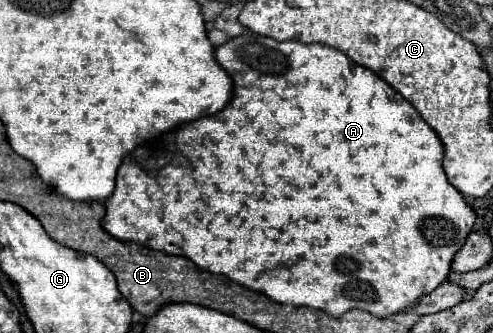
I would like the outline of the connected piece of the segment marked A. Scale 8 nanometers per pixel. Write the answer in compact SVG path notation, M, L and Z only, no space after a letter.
M243 33L235 39L229 39L225 45L219 45L215 49L215 57L217 61L221 63L221 67L233 77L233 83L235 83L235 95L231 99L231 103L215 113L215 115L209 115L209 117L203 117L203 119L197 119L193 123L187 123L183 127L179 127L175 133L169 133L167 139L165 139L165 151L161 153L155 153L155 151L147 151L147 149L139 149L135 151L135 155L129 155L123 165L119 167L119 173L117 173L117 187L113 191L113 195L105 201L105 207L107 207L107 215L103 217L101 225L103 229L113 235L115 239L119 241L133 241L133 243L139 243L143 247L151 247L151 249L157 249L157 251L163 251L167 255L183 255L187 259L191 259L197 267L201 267L203 271L211 271L211 273L219 273L219 275L227 275L229 279L233 279L235 283L241 283L245 287L251 287L253 291L259 291L259 293L265 293L269 299L277 301L277 303L291 303L291 305L305 305L305 307L311 307L311 309L321 309L321 311L327 311L329 315L333 317L341 317L343 313L351 311L351 309L363 309L363 311L369 311L371 315L375 317L393 317L397 313L403 313L407 309L411 309L413 305L419 303L421 297L429 295L433 289L437 289L441 283L447 281L449 273L451 273L451 263L453 263L453 257L455 253L463 247L467 235L471 233L473 225L475 225L475 211L465 203L463 195L459 191L455 191L455 187L451 187L451 183L447 183L447 175L443 171L443 143L441 139L435 135L435 131L423 121L419 119L419 113L413 109L413 105L409 101L405 101L389 83L385 83L377 73L365 69L365 67L359 67L355 65L345 53L339 53L337 49L333 47L323 47L319 43L311 43L311 45L305 45L301 41L275 41L271 37L261 37L257 33Z

